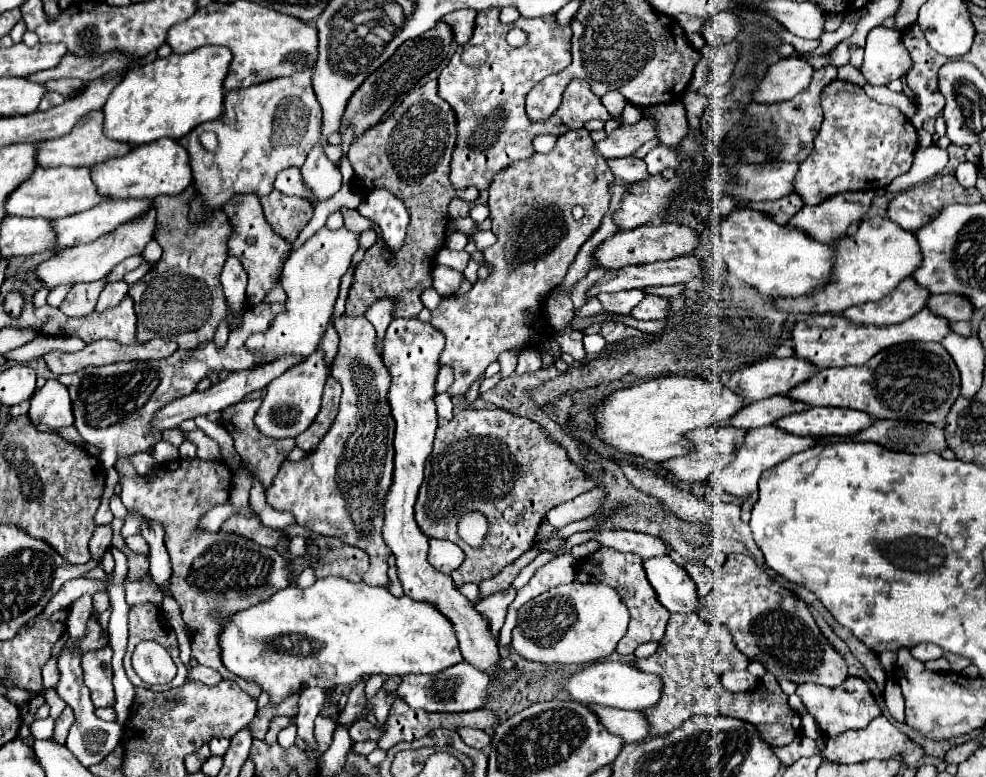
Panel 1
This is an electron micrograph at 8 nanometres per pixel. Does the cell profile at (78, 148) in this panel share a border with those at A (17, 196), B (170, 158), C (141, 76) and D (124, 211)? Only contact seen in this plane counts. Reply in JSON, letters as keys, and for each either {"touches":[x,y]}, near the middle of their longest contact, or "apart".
{"A":{"touches":[62,165]},"B":{"touches":[111,157]},"C":{"touches":[111,138]},"D":"apart"}

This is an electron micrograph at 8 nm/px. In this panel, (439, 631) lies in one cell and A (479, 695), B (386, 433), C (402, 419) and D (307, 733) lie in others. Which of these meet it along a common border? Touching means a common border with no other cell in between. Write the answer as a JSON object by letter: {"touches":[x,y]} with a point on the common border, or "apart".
{"A":{"touches":[432,673]},"B":{"touches":[371,584]},"C":{"touches":[444,616]},"D":{"touches":[315,686]}}

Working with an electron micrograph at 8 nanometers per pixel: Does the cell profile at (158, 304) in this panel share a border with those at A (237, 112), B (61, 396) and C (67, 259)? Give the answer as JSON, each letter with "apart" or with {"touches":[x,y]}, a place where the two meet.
{"A":{"touches":[190,205]},"B":"apart","C":{"touches":[156,220]}}

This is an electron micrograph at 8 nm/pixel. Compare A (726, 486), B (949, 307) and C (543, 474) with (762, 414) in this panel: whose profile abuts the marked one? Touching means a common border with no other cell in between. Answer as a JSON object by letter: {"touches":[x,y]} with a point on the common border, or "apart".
{"A":{"touches":[759,427]},"B":"apart","C":"apart"}

